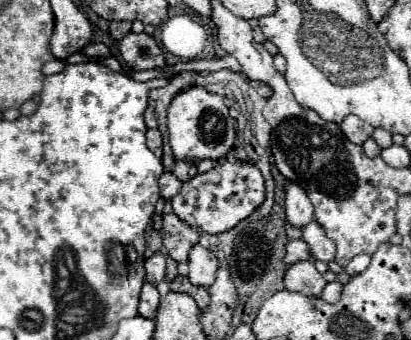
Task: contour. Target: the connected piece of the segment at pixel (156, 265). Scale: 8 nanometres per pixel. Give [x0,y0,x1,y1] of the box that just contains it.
[145,253,166,285]

